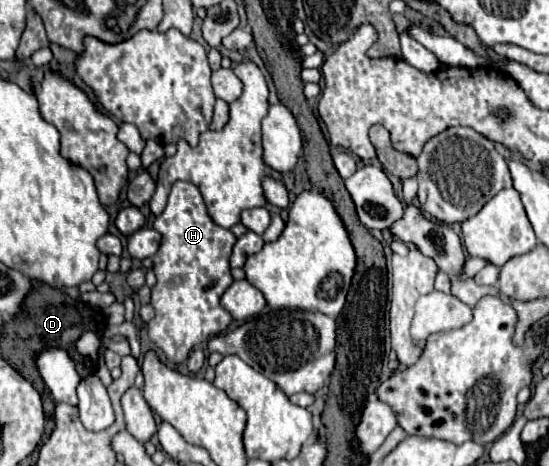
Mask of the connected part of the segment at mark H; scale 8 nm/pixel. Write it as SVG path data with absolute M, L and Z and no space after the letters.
M178 181L172 185L168 205L164 213L156 217L154 229L162 235L162 241L158 253L152 257L152 269L158 281L152 287L152 307L156 311L156 317L148 323L148 337L154 341L156 347L160 347L166 353L168 361L182 363L188 359L188 353L196 345L200 345L208 337L226 331L232 323L232 315L220 305L220 297L234 281L230 273L230 255L236 243L236 235L230 229L224 229L212 221L198 187L186 181Z

